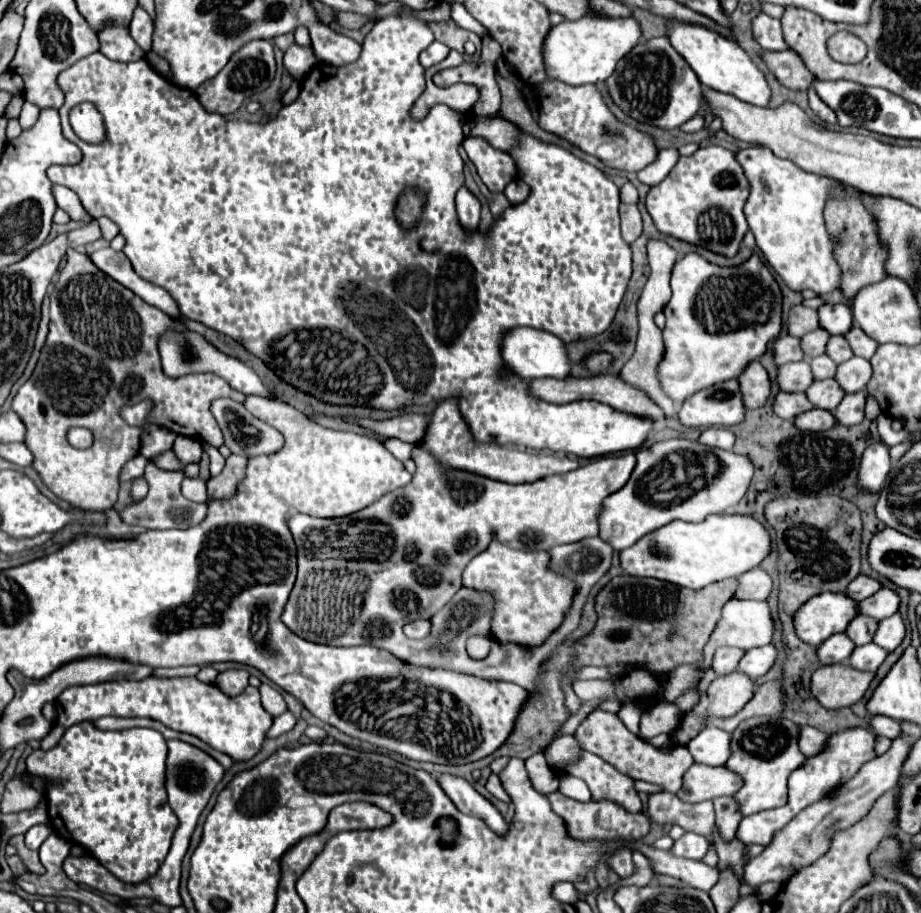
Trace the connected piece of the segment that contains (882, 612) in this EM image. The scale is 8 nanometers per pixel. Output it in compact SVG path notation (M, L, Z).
M881 588L879 592L875 592L873 596L869 596L867 600L859 604L859 612L873 616L877 620L883 620L883 618L893 616L899 610L899 604L901 604L901 598L895 590Z

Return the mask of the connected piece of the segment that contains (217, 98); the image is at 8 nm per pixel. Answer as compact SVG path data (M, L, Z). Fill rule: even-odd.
M253 40L245 44L213 80L207 80L199 86L199 102L209 112L217 112L223 116L233 114L245 102L245 98L269 88L271 80L275 78L275 70L277 64L273 54L273 44L269 40Z

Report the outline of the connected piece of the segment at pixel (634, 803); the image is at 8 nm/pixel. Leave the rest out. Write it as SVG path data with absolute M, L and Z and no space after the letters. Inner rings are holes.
M583 752L581 758L567 768L567 774L585 780L593 800L607 798L615 800L629 812L642 811L643 803L635 790L635 780L591 752Z

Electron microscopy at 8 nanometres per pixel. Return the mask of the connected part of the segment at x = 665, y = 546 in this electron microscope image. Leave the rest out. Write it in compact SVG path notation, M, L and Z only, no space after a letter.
M721 514L709 516L699 524L669 522L655 532L645 534L633 546L621 552L621 568L631 576L657 578L687 586L693 590L705 588L713 582L741 576L757 568L771 552L771 536L767 528L747 514Z

